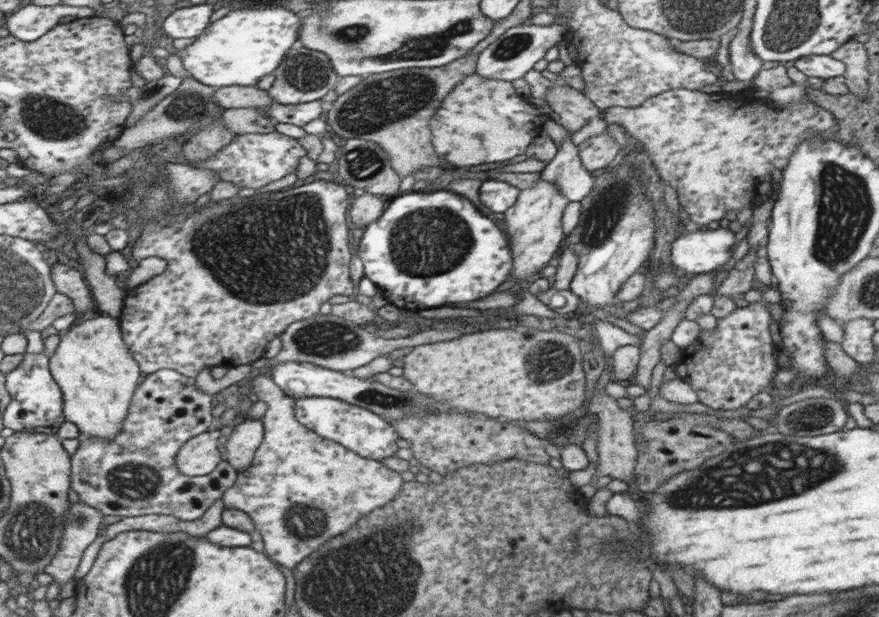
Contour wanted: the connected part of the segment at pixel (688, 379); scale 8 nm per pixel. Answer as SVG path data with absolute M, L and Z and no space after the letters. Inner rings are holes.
M763 299L750 303L746 307L738 307L725 318L718 319L715 332L710 333L701 329L699 338L691 346L682 350L682 355L672 368L676 371L678 378L696 392L698 401L702 404L719 411L746 406L746 403L756 394L769 390L773 382L772 378L778 370L779 352L772 342L770 322L772 322L772 316Z

